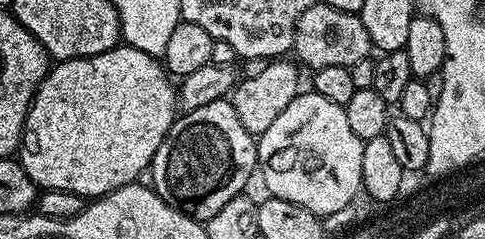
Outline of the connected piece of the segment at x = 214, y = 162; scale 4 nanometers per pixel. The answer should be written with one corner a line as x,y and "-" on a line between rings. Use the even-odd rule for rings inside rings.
231,100
206,103
206,107
198,107
194,111
177,116
162,147
158,147
152,160
151,188
155,189
163,201
170,203
187,217
207,223
214,215
218,215
218,210
224,204
230,203
230,199
234,199
239,193
249,188
248,180
254,177
258,169
257,144
257,138
248,133
246,127
242,127
242,123
238,120
238,111
234,111

